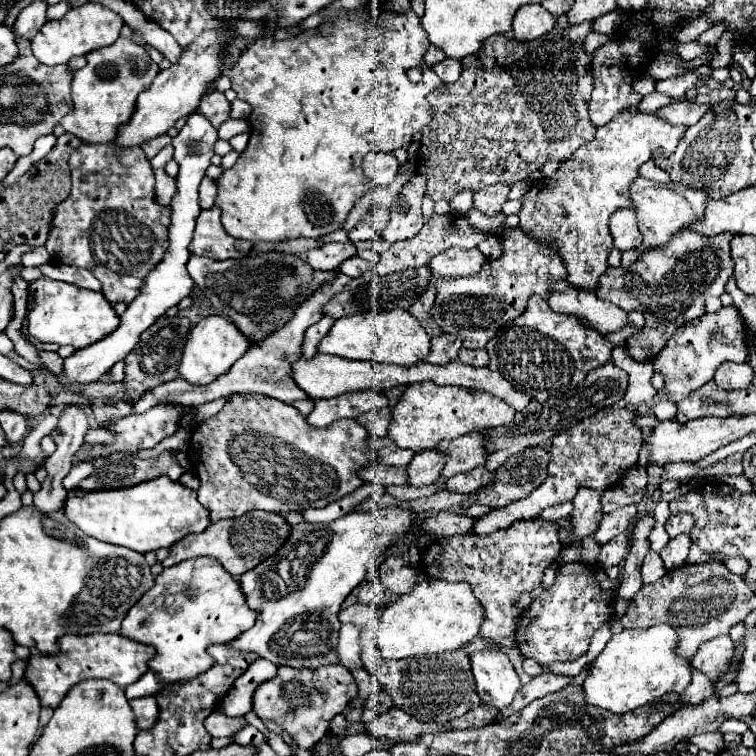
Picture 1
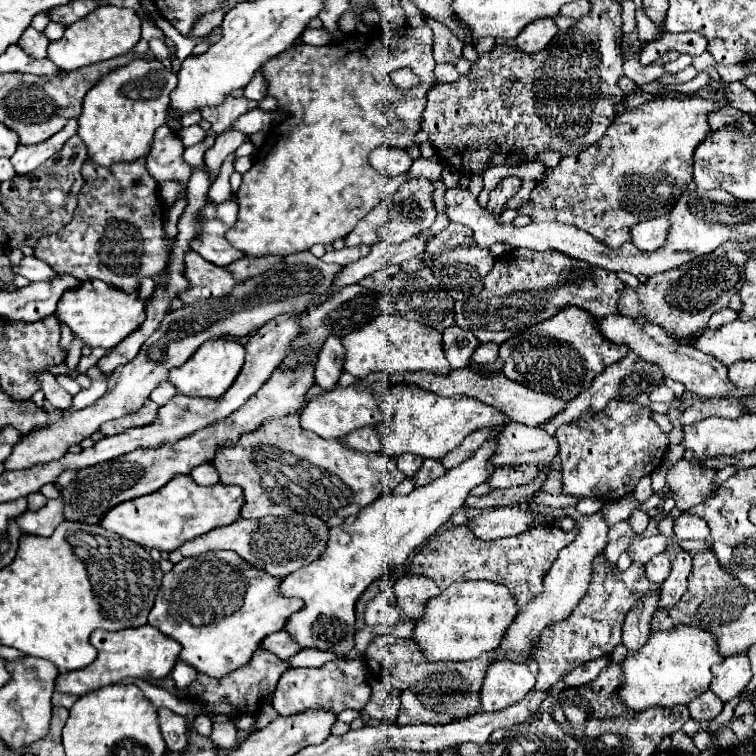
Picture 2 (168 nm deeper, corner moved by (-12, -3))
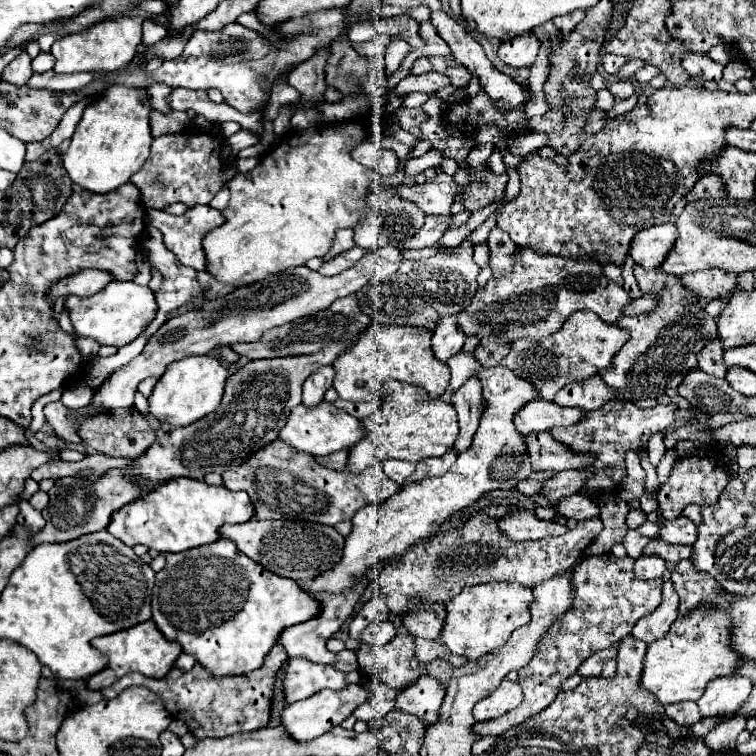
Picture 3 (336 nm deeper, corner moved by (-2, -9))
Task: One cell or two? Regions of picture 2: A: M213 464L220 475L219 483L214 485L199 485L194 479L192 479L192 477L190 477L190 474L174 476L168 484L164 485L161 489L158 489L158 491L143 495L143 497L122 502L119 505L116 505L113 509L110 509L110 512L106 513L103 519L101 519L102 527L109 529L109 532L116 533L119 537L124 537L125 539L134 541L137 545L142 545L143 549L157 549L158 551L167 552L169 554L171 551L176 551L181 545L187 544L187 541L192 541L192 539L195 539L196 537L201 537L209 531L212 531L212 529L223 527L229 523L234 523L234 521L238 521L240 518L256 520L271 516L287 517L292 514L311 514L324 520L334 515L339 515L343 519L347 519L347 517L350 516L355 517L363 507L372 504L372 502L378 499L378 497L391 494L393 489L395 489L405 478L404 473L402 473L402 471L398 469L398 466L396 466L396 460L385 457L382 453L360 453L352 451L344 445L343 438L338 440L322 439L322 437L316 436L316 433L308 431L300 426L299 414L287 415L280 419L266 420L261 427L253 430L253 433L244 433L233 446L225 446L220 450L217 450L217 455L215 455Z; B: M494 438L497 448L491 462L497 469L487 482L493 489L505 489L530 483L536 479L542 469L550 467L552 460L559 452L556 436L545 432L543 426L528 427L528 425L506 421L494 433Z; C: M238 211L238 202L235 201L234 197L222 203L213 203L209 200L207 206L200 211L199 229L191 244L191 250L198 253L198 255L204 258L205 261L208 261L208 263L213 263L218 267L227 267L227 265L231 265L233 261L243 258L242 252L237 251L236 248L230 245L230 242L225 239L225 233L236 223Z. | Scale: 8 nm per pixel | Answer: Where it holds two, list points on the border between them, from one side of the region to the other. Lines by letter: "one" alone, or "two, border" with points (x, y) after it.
A: two, border (219, 483), (236, 484), (243, 491), (244, 504), (240, 510), (241, 517)
B: two, border (497, 467), (505, 464), (530, 463), (536, 464), (541, 469)
C: one

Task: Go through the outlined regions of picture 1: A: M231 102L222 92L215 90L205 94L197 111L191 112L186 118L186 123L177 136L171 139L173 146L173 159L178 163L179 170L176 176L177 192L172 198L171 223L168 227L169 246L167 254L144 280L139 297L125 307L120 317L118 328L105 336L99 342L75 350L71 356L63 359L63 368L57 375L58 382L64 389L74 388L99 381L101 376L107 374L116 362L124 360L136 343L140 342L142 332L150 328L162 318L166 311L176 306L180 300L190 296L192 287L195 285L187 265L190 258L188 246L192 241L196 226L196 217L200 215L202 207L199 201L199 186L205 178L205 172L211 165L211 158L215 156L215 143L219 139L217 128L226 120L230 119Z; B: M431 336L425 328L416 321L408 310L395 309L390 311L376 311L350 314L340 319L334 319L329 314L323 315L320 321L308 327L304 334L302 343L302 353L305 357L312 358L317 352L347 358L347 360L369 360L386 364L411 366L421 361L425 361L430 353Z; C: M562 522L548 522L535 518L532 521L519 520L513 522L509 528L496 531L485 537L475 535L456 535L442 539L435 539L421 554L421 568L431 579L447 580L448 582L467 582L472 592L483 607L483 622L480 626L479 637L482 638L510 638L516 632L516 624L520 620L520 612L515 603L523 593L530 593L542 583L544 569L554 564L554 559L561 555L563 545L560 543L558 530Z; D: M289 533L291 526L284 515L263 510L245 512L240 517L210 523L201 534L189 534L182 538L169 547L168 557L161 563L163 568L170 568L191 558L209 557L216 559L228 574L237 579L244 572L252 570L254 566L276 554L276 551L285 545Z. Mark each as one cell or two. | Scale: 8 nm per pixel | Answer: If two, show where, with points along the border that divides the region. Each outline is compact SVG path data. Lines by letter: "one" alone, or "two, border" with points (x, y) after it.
A: two, border (197, 111), (205, 115), (216, 129)
B: two, border (336, 319), (316, 346), (317, 351)
C: one
D: one

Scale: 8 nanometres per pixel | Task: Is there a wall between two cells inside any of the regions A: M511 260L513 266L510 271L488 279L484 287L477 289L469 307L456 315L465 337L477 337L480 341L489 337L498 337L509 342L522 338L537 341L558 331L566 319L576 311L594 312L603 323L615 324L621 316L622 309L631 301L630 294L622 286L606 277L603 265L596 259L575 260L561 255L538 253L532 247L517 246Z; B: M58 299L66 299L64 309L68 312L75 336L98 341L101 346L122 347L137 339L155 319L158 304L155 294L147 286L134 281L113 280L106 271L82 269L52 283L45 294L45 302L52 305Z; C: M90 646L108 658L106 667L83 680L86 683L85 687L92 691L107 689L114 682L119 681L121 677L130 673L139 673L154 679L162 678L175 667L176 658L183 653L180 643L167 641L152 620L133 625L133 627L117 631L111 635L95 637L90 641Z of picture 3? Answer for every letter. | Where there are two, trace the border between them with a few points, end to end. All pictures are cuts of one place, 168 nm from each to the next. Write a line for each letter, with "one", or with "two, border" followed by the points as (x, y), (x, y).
A: one
B: two, border (112, 280), (89, 296), (79, 297), (72, 295), (65, 298)
C: one

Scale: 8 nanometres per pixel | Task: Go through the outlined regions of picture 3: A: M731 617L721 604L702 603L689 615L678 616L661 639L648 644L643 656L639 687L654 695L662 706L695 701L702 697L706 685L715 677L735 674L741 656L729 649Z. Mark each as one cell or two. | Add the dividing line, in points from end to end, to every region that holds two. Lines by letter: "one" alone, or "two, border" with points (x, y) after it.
A: one

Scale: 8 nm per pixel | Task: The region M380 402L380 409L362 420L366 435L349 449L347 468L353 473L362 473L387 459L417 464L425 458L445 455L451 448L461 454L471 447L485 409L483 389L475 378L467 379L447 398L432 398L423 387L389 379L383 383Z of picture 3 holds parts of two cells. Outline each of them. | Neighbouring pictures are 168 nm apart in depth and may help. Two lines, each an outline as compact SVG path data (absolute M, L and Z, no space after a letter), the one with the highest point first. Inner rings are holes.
M475 378L467 379L455 393L449 393L447 399L454 405L459 422L458 438L451 448L461 454L471 447L485 409L481 383Z
M389 379L383 383L380 402L380 409L362 420L366 435L349 449L347 468L353 473L362 473L387 459L417 464L425 458L440 457L458 438L457 411L446 397L432 398L423 387Z

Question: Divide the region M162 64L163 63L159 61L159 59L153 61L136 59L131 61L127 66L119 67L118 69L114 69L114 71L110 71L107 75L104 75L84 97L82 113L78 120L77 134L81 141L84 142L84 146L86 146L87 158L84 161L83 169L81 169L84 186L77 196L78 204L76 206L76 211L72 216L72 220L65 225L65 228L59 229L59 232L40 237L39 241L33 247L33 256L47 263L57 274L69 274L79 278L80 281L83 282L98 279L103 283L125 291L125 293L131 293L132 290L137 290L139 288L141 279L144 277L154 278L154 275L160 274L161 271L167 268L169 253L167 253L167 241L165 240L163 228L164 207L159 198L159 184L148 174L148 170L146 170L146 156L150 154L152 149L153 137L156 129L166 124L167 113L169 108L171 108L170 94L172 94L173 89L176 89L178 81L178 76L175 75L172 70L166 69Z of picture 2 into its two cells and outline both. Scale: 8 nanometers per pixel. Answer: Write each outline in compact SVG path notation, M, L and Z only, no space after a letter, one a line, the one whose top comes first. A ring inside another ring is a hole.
M136 59L104 75L86 93L77 134L86 146L87 158L99 167L133 162L150 154L156 129L166 124L170 94L178 81L178 76L162 64L159 59Z
M86 158L81 169L84 186L78 193L76 211L72 220L59 232L40 237L34 245L33 256L47 263L57 274L69 274L86 282L98 279L131 293L140 286L141 279L160 274L167 268L169 253L163 228L164 207L159 198L159 184L146 170L146 158L129 163L116 163L111 167L99 167Z

